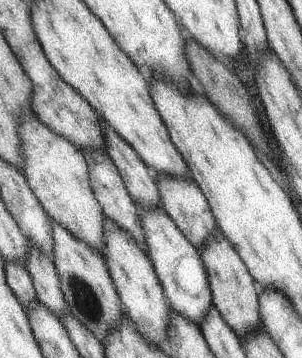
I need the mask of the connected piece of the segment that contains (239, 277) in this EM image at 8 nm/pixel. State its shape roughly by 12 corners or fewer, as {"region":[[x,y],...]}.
{"region":[[218,231],[199,249],[213,306],[240,339],[259,330],[258,287]]}

